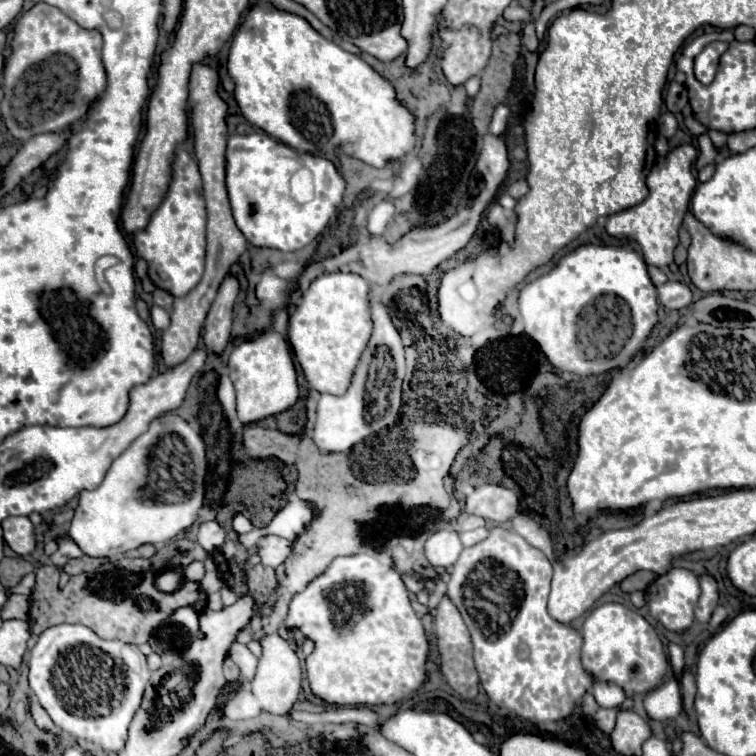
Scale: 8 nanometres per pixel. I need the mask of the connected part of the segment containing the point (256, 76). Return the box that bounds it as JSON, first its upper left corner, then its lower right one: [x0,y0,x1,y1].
[227,4,415,168]

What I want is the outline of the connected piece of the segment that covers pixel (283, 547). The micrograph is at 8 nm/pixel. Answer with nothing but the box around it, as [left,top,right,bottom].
[255,534,291,568]

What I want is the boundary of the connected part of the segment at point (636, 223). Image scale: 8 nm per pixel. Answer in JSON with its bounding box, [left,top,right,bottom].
[605,146,697,268]

